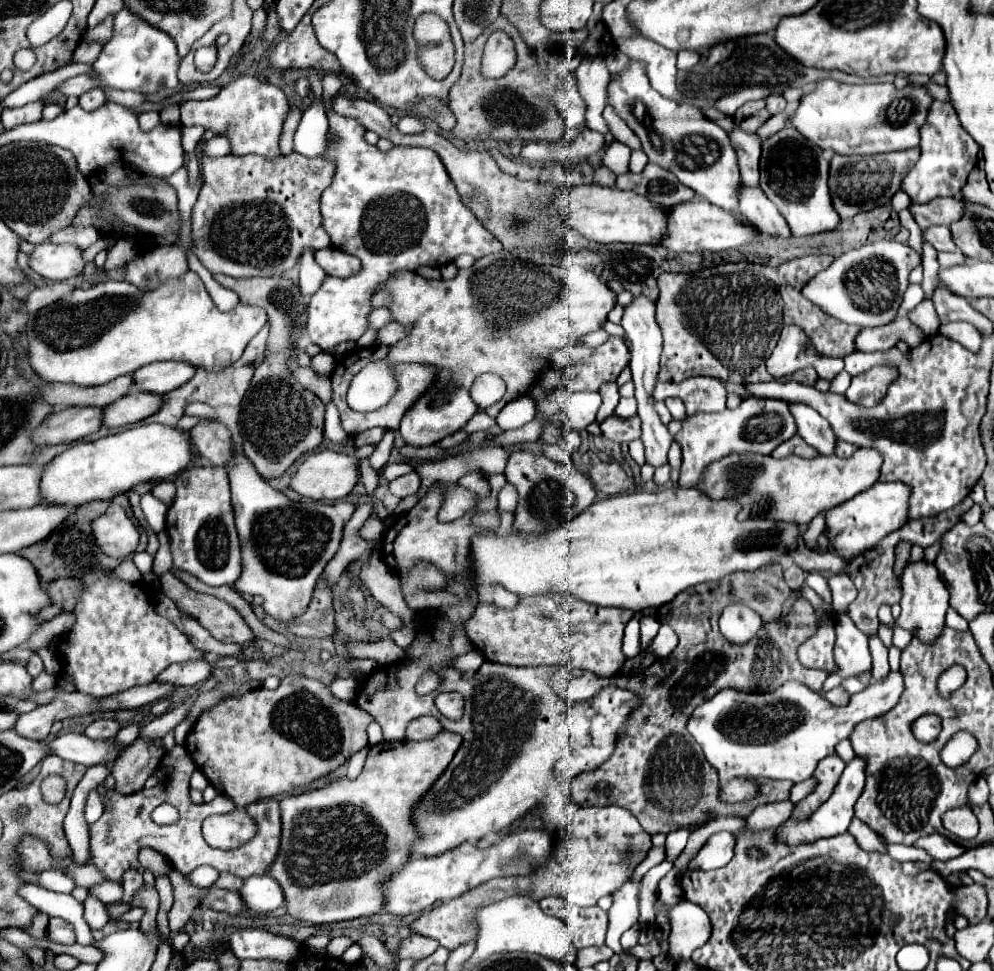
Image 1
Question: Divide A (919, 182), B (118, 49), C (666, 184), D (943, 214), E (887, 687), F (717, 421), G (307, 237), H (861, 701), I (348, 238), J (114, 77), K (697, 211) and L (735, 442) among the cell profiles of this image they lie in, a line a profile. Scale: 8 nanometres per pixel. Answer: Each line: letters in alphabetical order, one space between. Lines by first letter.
A
B J
C
D
E H
F L
G
I
K

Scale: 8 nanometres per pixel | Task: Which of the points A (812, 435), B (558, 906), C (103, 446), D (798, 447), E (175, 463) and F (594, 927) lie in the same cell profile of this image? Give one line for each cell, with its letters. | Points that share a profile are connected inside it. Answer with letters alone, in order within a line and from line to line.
A
B F
C E
D

